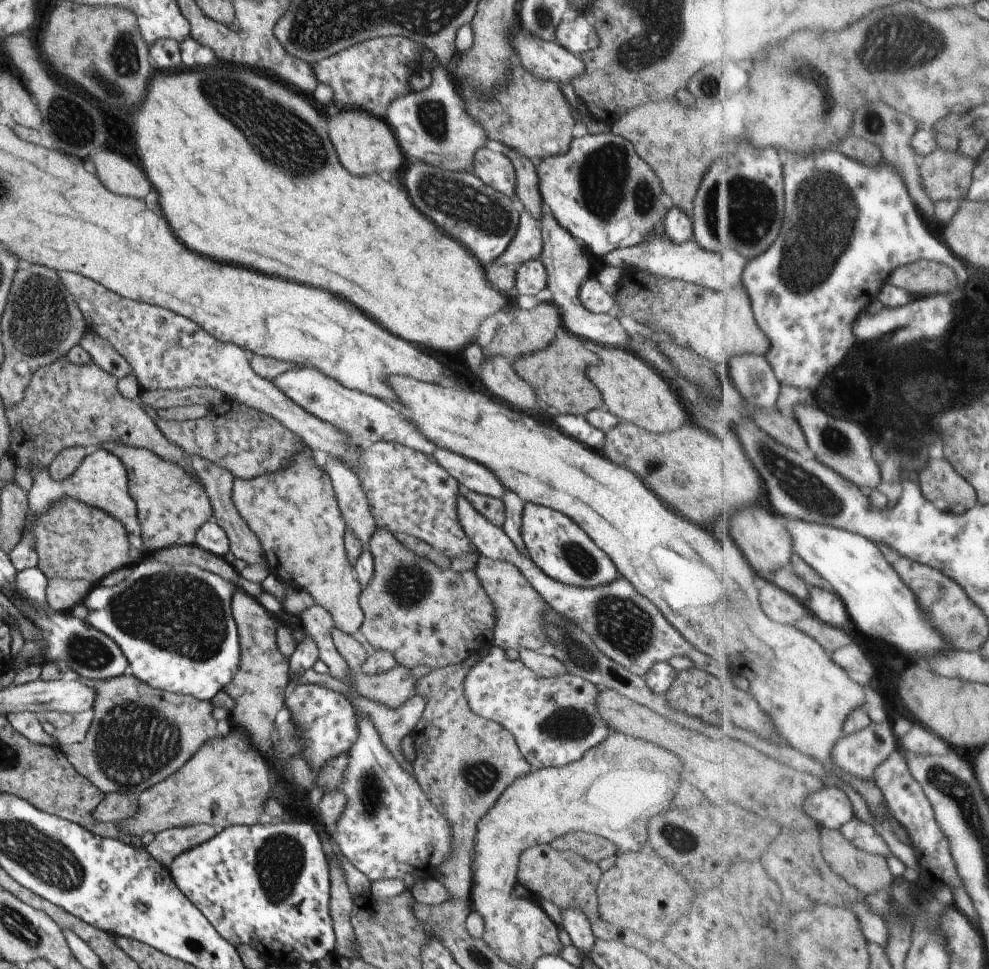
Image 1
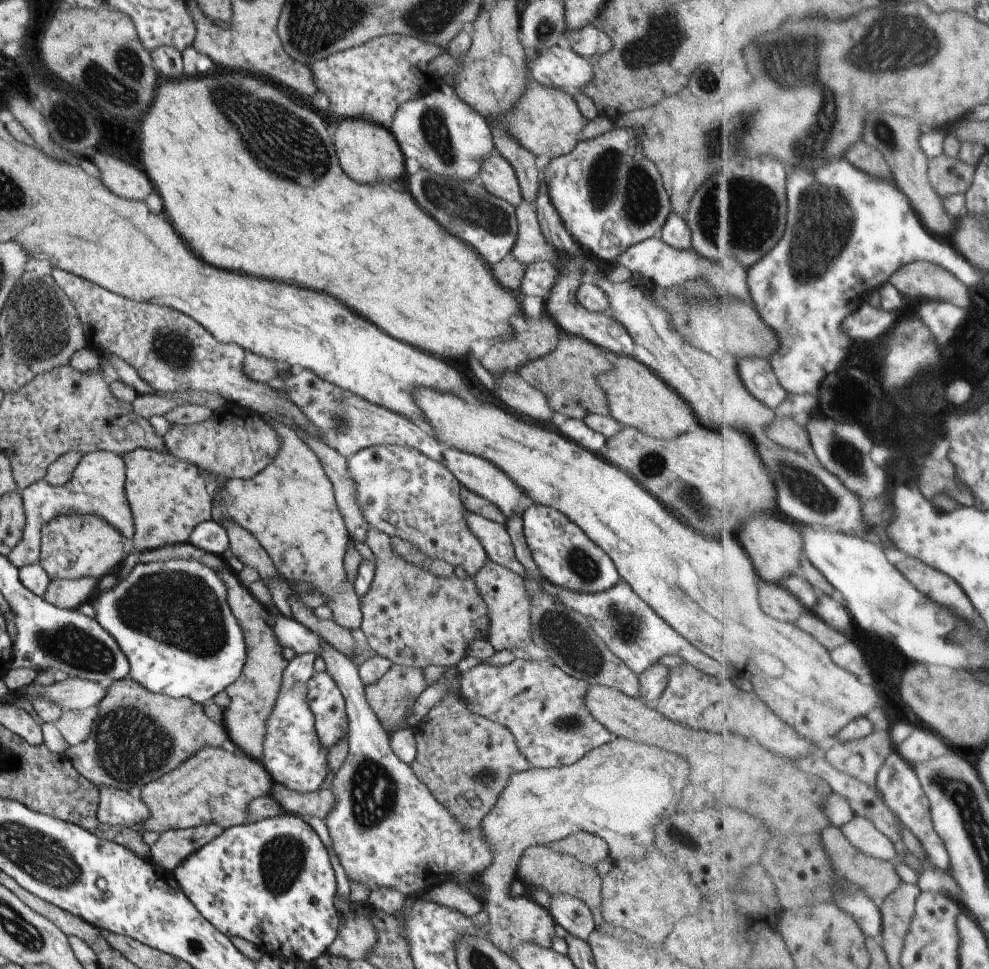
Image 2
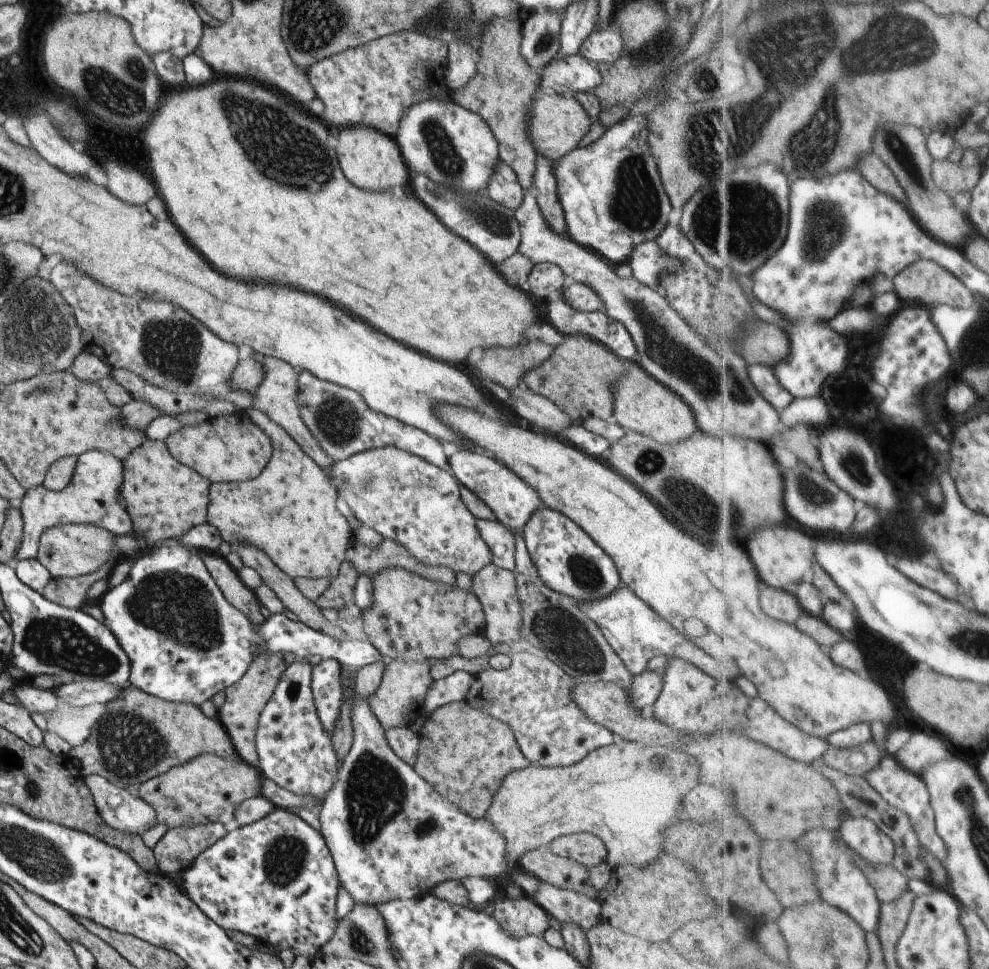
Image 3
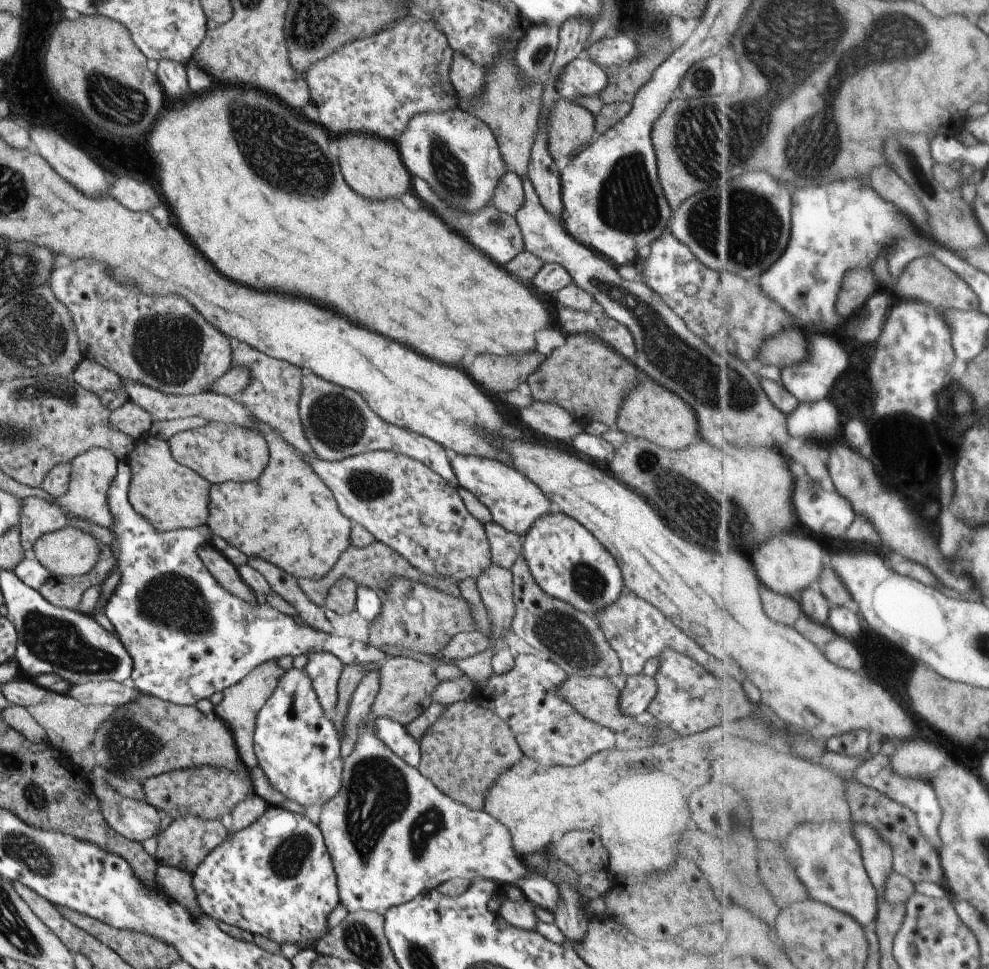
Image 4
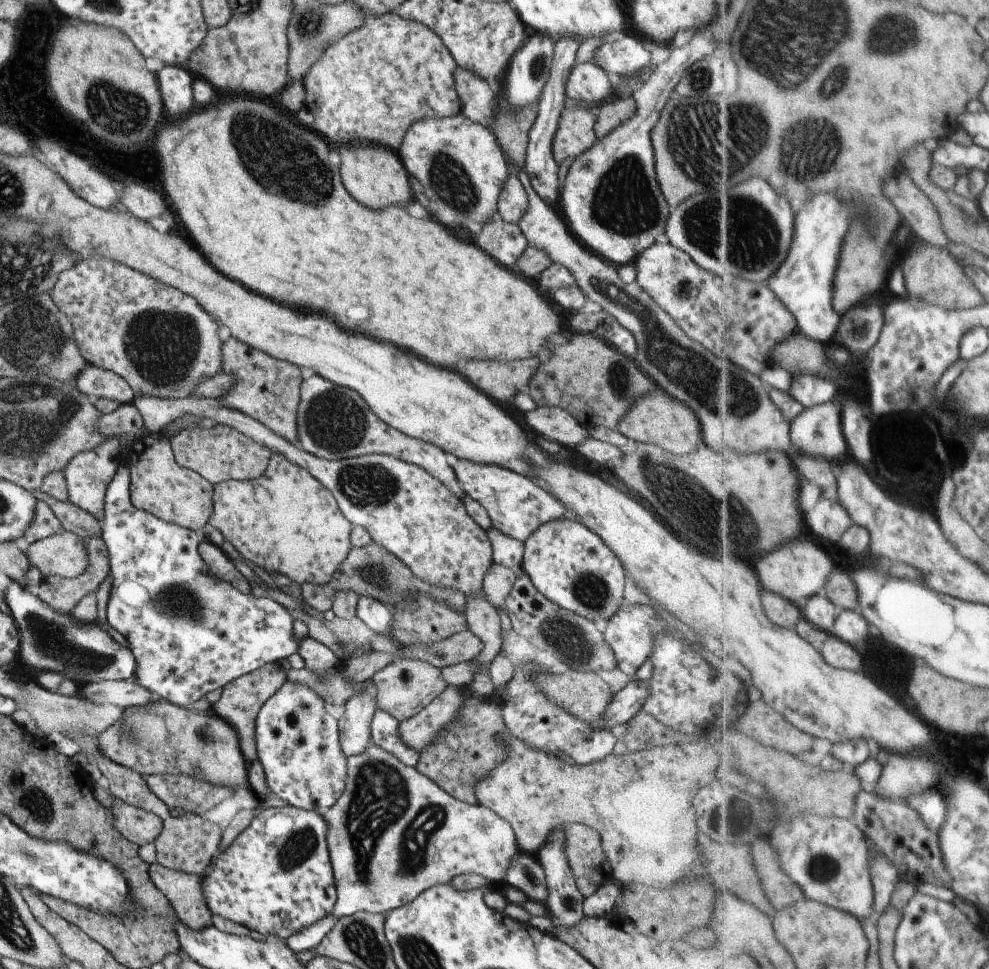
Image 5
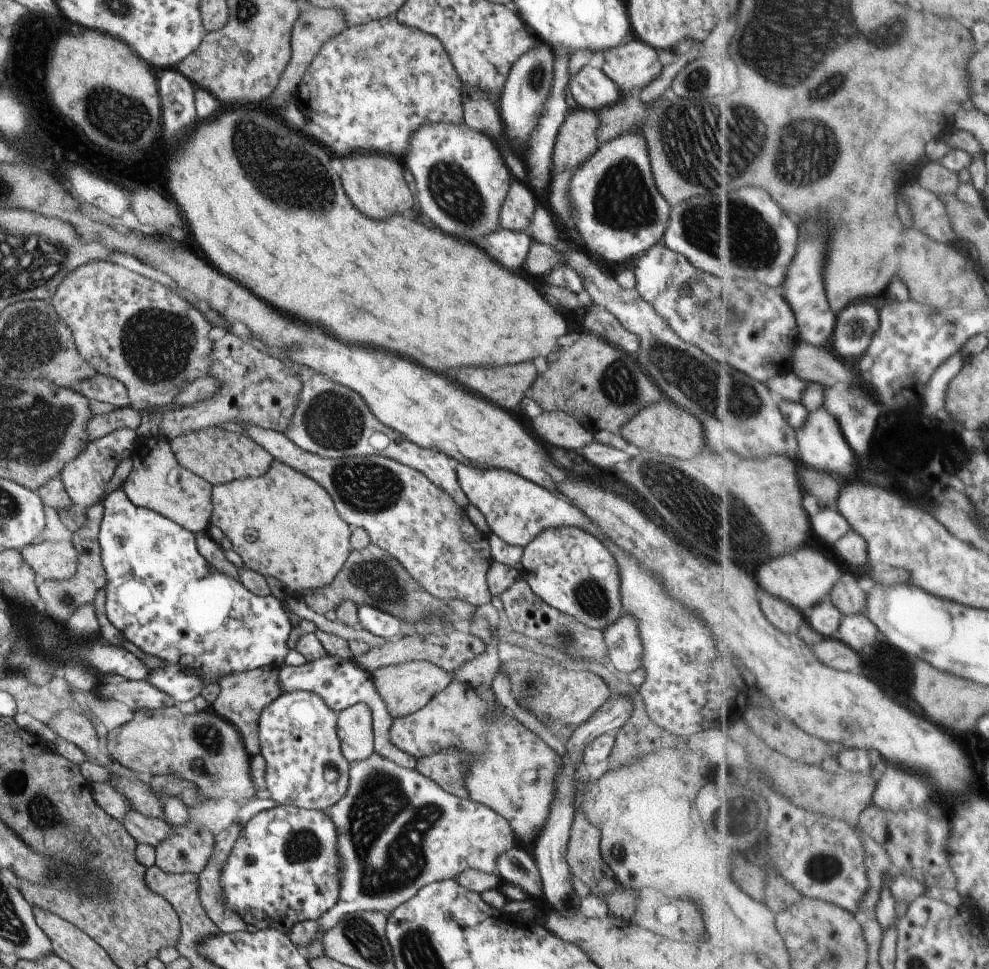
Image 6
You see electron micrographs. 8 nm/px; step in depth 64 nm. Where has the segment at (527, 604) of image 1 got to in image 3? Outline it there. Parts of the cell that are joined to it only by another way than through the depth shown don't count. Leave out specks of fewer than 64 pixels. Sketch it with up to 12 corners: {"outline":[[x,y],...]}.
{"outline":[[487,564],[472,576],[485,638],[519,642],[521,604],[512,571]]}

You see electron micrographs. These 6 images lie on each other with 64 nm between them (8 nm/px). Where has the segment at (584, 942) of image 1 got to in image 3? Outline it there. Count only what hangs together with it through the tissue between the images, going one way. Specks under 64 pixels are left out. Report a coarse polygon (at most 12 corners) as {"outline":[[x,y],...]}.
{"outline":[[541,882],[530,898],[561,924],[586,933],[598,902]]}

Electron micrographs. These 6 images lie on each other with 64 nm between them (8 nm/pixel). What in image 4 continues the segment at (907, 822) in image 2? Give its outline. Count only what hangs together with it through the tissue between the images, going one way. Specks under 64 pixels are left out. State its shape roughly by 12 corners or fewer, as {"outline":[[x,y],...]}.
{"outline":[[873,755],[853,773],[917,815],[919,828],[943,852],[943,808],[933,786],[903,778],[891,756]]}

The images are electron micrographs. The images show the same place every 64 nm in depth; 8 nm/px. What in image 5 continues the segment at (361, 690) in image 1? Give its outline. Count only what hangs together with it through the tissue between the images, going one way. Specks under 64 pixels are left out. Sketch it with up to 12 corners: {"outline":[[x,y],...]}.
{"outline":[[393,658],[370,678],[375,708],[397,722],[446,687],[438,668]]}

